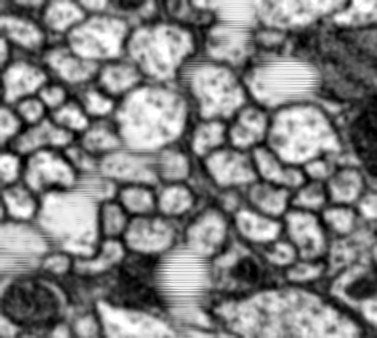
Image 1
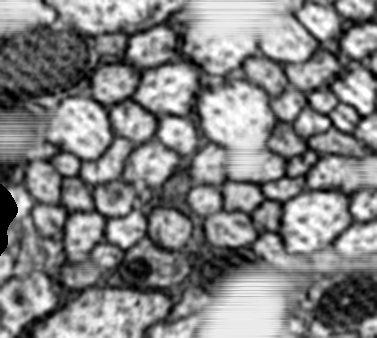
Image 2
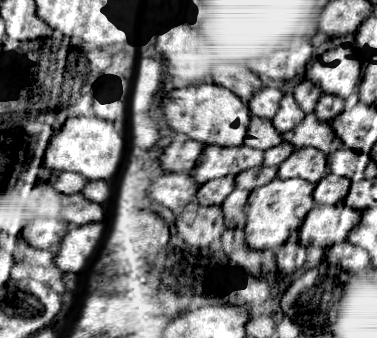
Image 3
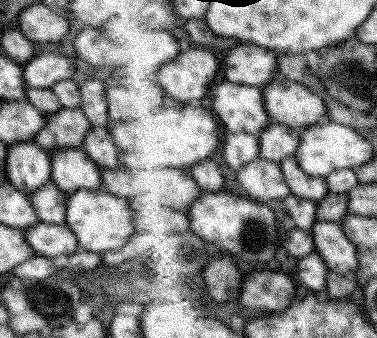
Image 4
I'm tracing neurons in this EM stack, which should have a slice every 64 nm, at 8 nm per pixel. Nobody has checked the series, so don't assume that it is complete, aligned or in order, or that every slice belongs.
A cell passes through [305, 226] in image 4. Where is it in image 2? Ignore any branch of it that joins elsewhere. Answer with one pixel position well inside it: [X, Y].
[118, 199]

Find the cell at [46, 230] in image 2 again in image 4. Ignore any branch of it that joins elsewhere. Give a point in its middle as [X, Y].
[367, 232]

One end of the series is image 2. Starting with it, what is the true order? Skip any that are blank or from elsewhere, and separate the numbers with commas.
2, 1, 3, 4

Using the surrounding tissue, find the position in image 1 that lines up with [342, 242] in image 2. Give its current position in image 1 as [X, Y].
[35, 242]

